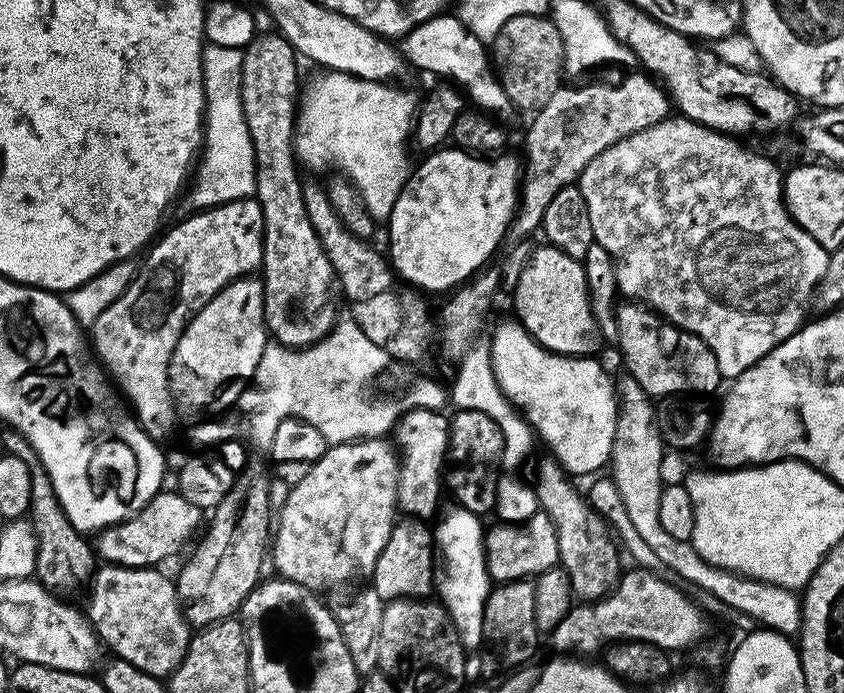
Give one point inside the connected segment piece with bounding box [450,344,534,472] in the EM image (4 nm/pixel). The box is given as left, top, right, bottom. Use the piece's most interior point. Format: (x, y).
(475, 387)

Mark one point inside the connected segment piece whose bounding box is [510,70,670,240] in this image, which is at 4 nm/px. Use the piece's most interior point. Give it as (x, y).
(577, 124)

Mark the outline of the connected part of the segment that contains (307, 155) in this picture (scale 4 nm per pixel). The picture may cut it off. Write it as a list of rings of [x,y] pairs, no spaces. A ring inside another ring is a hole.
[[[331,70],[317,73],[300,96],[295,155],[310,168],[334,164],[355,185],[372,218],[385,221],[410,175],[406,140],[409,141],[414,128],[417,103],[406,91],[385,81],[360,79]]]

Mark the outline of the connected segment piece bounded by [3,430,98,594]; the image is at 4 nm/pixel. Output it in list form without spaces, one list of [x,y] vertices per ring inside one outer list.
[[[15,430],[5,431],[3,451],[14,458],[22,458],[30,470],[30,506],[27,515],[36,535],[36,570],[35,579],[52,594],[72,592],[76,587],[87,585],[92,573],[98,566],[98,557],[93,545],[86,541],[85,533],[79,532],[66,518],[66,510],[62,502],[58,502],[58,494],[54,494],[54,486],[50,482],[50,474],[42,466],[40,456],[30,446],[30,442]]]

